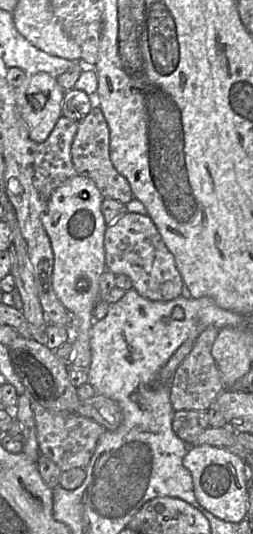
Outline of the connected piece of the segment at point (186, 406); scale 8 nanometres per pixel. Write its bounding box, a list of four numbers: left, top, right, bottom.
[170,326,226,411]

